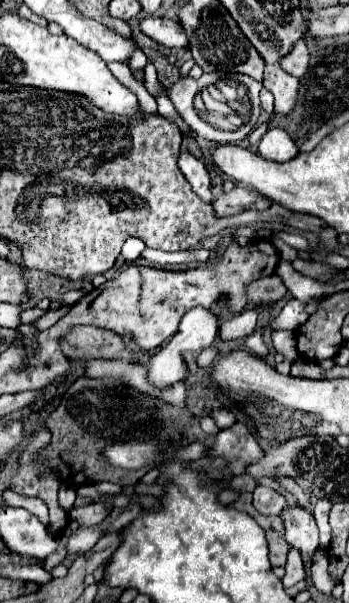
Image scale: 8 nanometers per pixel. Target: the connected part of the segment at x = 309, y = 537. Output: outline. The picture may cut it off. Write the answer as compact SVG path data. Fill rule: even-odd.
M288 508L280 514L284 528L286 528L286 538L288 544L292 544L292 548L298 548L308 572L308 584L312 586L312 556L318 550L318 526L312 518L312 514L308 514L306 510L300 508Z

